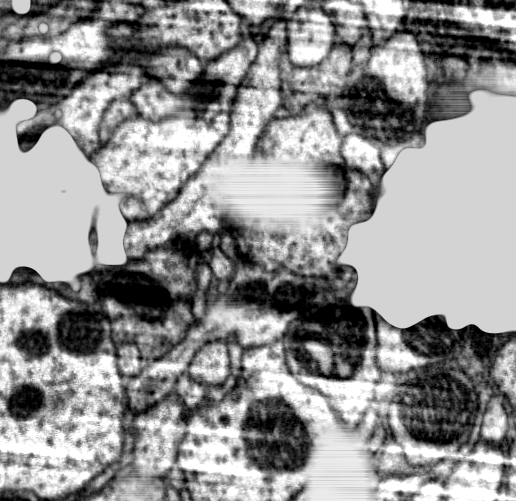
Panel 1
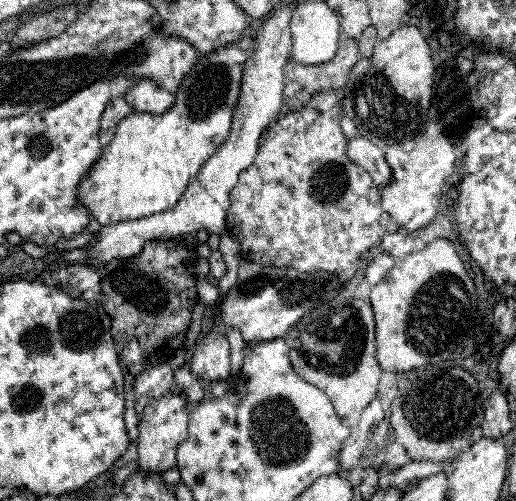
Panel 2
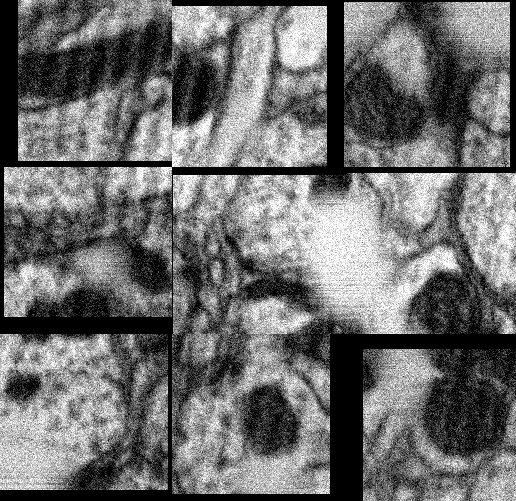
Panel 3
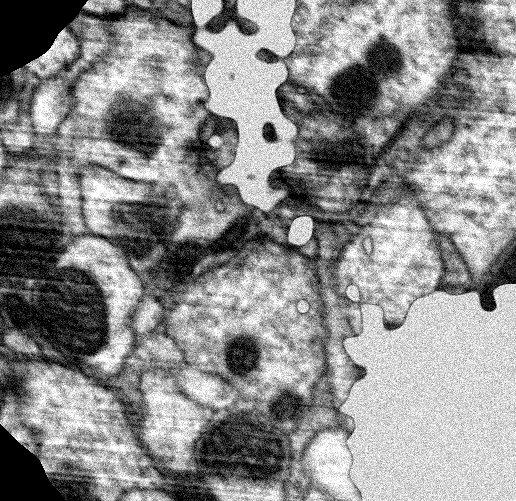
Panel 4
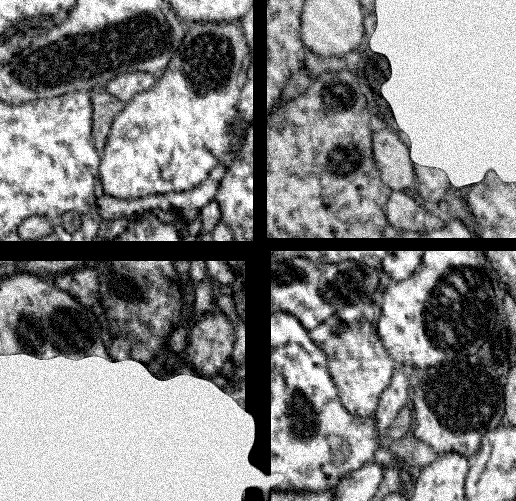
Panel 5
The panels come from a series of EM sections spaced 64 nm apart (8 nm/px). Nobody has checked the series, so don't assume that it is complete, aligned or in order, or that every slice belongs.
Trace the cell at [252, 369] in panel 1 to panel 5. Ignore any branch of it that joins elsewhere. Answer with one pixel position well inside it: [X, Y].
[283, 430]

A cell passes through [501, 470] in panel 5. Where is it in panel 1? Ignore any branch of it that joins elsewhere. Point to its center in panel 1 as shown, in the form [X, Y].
[471, 491]

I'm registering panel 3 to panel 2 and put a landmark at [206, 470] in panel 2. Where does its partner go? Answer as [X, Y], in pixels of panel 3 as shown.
[192, 462]

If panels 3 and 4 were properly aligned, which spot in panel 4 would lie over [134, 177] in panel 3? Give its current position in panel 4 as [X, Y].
[394, 219]

